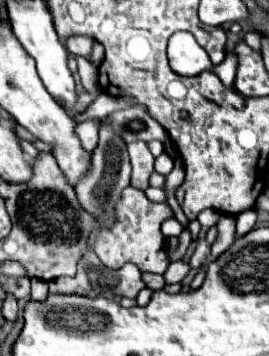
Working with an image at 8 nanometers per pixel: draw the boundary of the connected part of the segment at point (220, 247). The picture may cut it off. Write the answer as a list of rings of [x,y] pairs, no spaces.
[[[220,214],[220,220],[218,220],[216,228],[218,228],[218,236],[216,236],[216,242],[212,244],[212,260],[218,258],[224,250],[228,250],[230,244],[234,242],[234,236],[236,236],[236,220],[232,216]]]

